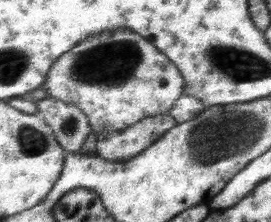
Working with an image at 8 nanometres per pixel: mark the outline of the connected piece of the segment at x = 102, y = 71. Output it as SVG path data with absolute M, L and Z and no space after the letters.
M130 29L102 31L96 36L81 40L53 64L42 86L48 92L48 97L74 103L80 108L89 118L91 128L96 134L102 131L121 131L140 119L166 114L184 94L185 87L186 80L177 65L140 33Z

